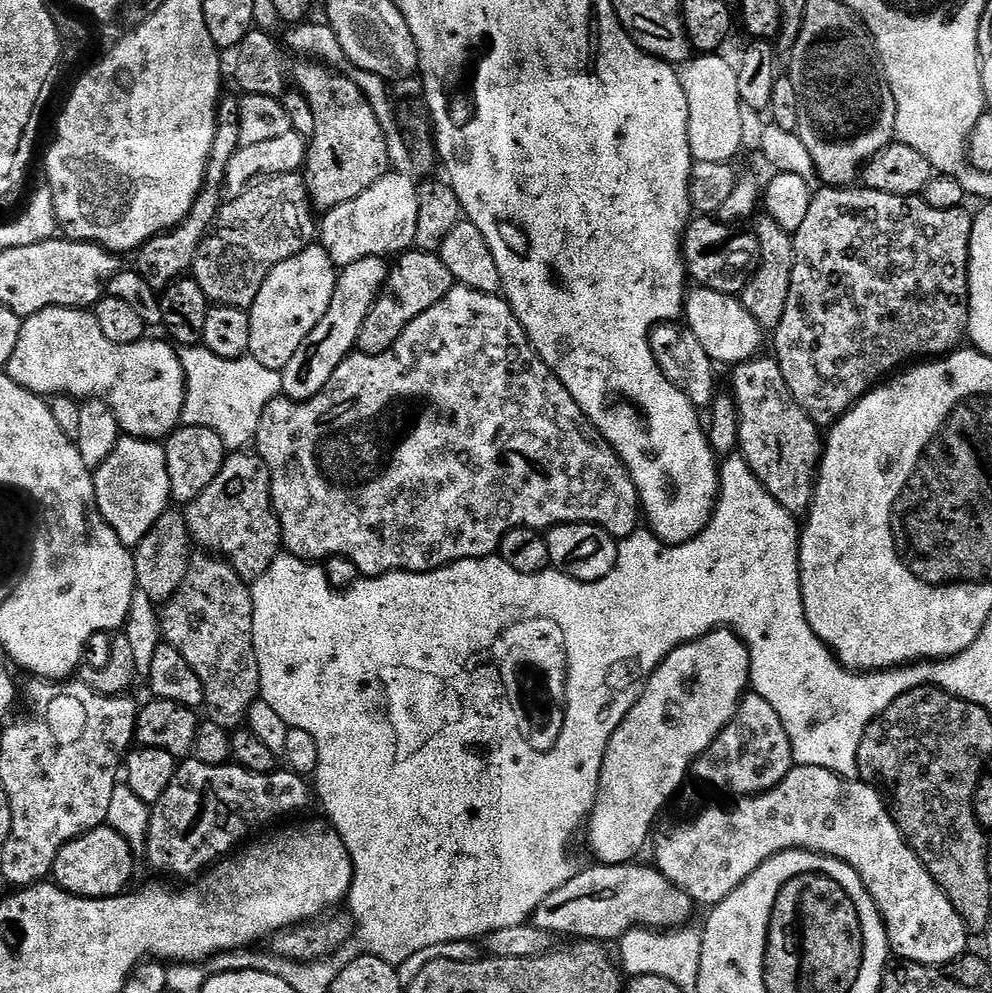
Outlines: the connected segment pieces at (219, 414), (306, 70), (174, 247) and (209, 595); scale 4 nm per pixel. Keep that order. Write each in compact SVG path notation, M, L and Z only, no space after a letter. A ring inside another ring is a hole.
M203 346L185 347L179 355L184 371L184 408L180 411L181 421L193 429L207 430L213 437L220 436L221 442L232 448L228 450L247 449L253 443L262 410L266 410L269 402L281 395L280 372L262 366L262 362L252 359L251 355L245 354L238 360L218 358L218 354Z
M304 62L293 70L296 79L295 91L301 92L308 100L310 110L314 110L315 126L312 127L310 147L307 149L307 161L302 168L304 184L308 189L308 199L317 213L329 212L342 202L350 202L350 198L358 198L362 190L370 190L378 178L388 175L388 140L386 130L378 122L366 94L356 83L343 72L329 68L323 62Z
M225 95L217 108L217 126L214 136L214 145L211 147L211 158L208 165L208 179L205 179L204 188L198 194L189 214L175 228L147 240L135 253L134 271L154 289L164 290L167 286L191 269L194 258L198 254L198 246L208 235L215 219L220 211L222 192L219 187L223 185L223 174L226 171L228 161L240 148L240 105L239 99L234 95Z
M212 554L193 555L179 590L159 609L160 634L163 643L174 646L190 662L190 670L198 674L204 687L207 719L218 726L236 730L247 721L248 711L260 694L258 662L252 645L252 589L228 565L228 561Z

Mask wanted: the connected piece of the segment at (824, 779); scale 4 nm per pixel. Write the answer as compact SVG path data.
M796 764L788 771L786 778L782 778L782 782L768 792L732 798L729 801L729 804L712 804L709 808L702 809L693 820L688 820L677 828L668 828L665 832L657 831L654 836L654 867L668 881L687 893L697 905L715 906L771 856L788 852L791 848L803 848L806 852L823 852L825 856L833 856L860 875L884 918L888 947L893 957L915 964L943 966L959 960L969 951L968 927L962 922L958 910L954 910L950 898L946 898L933 876L904 841L903 834L892 821L889 805L876 789L863 782L850 782L849 777L822 770L822 766Z

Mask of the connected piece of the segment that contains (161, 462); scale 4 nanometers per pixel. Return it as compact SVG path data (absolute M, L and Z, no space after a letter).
M124 436L114 446L114 450L106 458L106 462L102 462L102 466L95 469L92 481L96 495L96 509L129 550L135 549L136 544L142 542L142 538L146 538L146 534L150 532L154 522L164 512L169 511L170 505L173 503L164 447L163 443L154 440L140 440L137 436Z

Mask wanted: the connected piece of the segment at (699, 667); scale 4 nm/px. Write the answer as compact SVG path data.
M714 628L707 632L705 636L699 636L696 640L691 640L689 644L678 646L668 657L660 663L652 671L651 676L644 682L643 688L640 690L640 697L634 702L634 706L626 714L626 718L622 718L622 722L618 726L618 730L614 730L614 734L610 738L610 742L606 746L606 754L602 762L602 770L600 771L600 789L596 795L596 801L592 807L592 812L586 821L586 833L588 832L588 848L597 857L595 858L602 864L626 864L637 859L636 856L644 848L644 843L649 843L650 837L653 835L654 827L652 823L656 820L656 815L663 808L664 803L679 790L684 784L684 779L690 776L693 771L696 760L710 746L710 742L714 742L714 738L718 738L718 734L728 725L734 718L734 714L738 710L740 700L744 697L744 693L749 691L750 681L750 658L748 657L748 648L743 640L732 631L731 628Z

